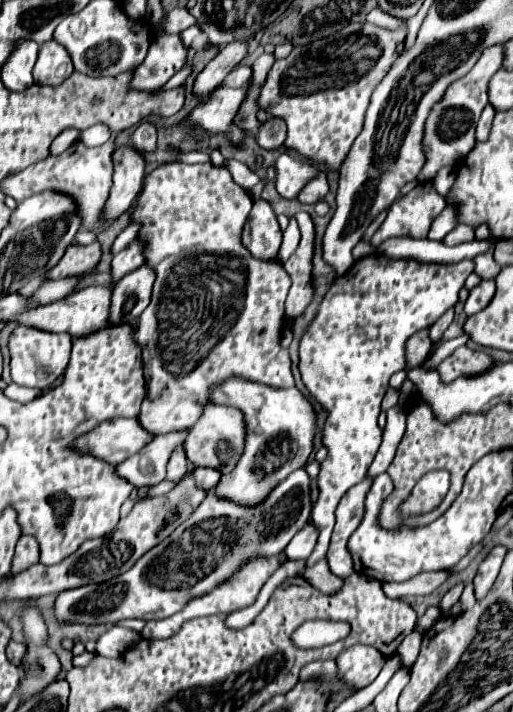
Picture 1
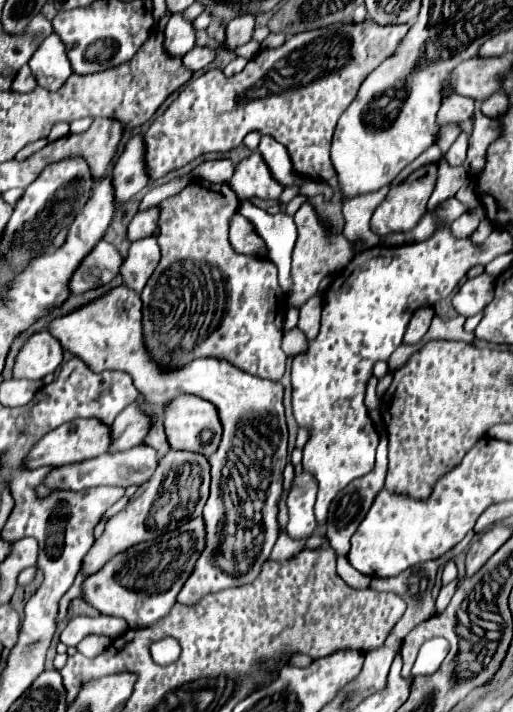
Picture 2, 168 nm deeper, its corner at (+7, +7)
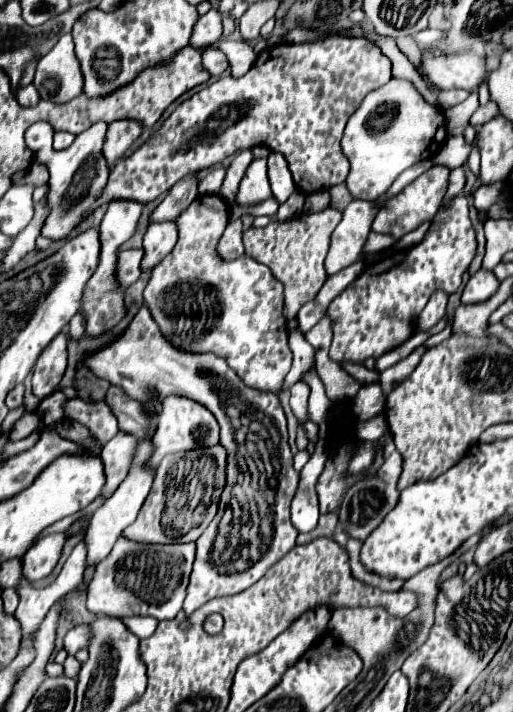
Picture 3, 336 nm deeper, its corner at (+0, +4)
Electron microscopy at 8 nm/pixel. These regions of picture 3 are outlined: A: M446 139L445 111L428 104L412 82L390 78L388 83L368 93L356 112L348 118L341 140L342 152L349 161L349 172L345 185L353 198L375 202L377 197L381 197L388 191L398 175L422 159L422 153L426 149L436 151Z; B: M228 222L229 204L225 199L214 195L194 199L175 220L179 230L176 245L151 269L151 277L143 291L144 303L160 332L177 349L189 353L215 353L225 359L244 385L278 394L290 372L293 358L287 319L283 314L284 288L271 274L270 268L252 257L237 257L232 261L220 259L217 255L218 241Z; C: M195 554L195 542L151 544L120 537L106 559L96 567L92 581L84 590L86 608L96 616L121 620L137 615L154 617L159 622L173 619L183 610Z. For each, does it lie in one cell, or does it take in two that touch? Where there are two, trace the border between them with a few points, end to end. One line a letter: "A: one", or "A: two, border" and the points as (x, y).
A: one
B: one
C: one

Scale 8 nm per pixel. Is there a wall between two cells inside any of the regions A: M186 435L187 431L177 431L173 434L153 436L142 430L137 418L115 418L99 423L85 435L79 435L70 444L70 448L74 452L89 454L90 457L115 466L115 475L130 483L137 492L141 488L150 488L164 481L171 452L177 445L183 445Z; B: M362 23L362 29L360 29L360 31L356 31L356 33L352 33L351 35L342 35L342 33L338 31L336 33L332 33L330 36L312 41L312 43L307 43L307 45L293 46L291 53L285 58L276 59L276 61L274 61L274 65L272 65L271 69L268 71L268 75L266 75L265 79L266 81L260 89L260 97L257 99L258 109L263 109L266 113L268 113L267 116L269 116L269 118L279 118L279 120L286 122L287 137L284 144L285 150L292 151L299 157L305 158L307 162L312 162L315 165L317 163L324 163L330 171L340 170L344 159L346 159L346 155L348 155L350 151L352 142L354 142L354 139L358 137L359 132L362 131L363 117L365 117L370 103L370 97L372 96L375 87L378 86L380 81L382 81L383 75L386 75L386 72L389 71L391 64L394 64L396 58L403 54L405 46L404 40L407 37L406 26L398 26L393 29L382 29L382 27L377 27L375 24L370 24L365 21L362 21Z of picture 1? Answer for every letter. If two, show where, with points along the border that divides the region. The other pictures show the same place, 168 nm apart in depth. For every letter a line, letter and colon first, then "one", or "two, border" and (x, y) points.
A: two, border (153, 436), (145, 445), (129, 457), (123, 459), (116, 466)
B: one

